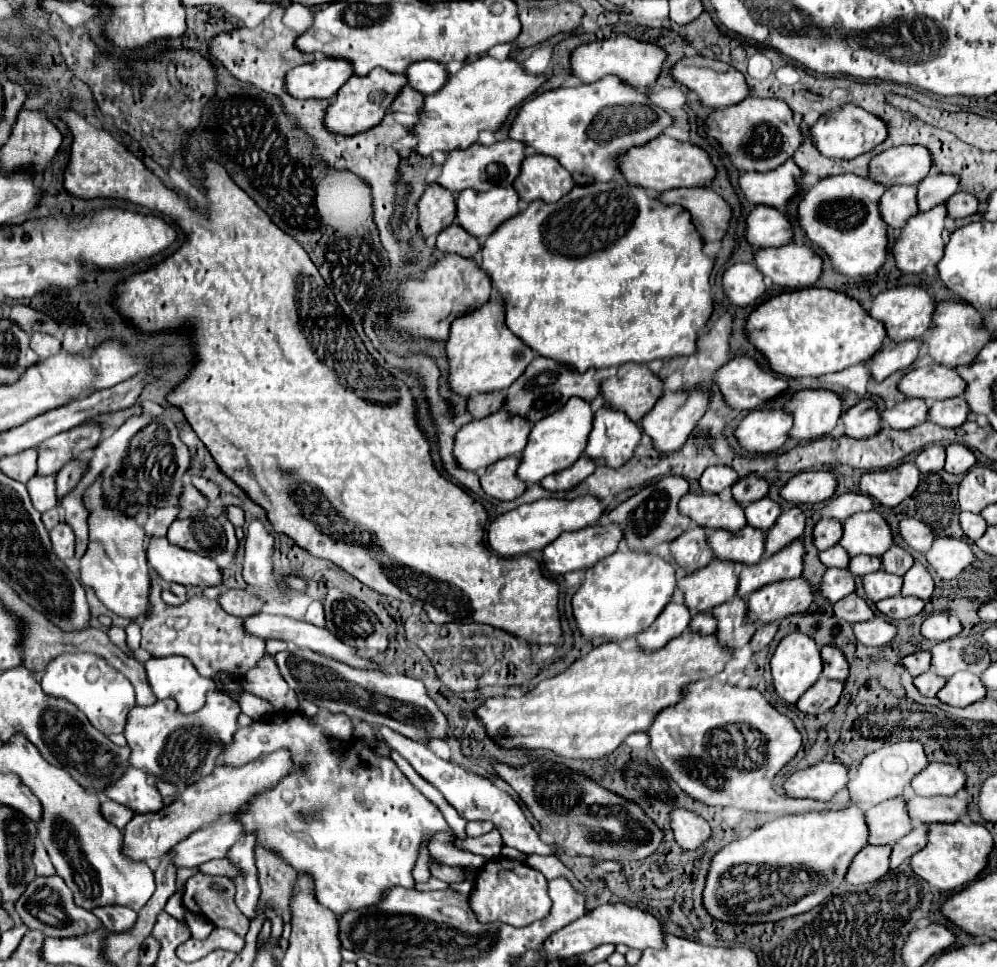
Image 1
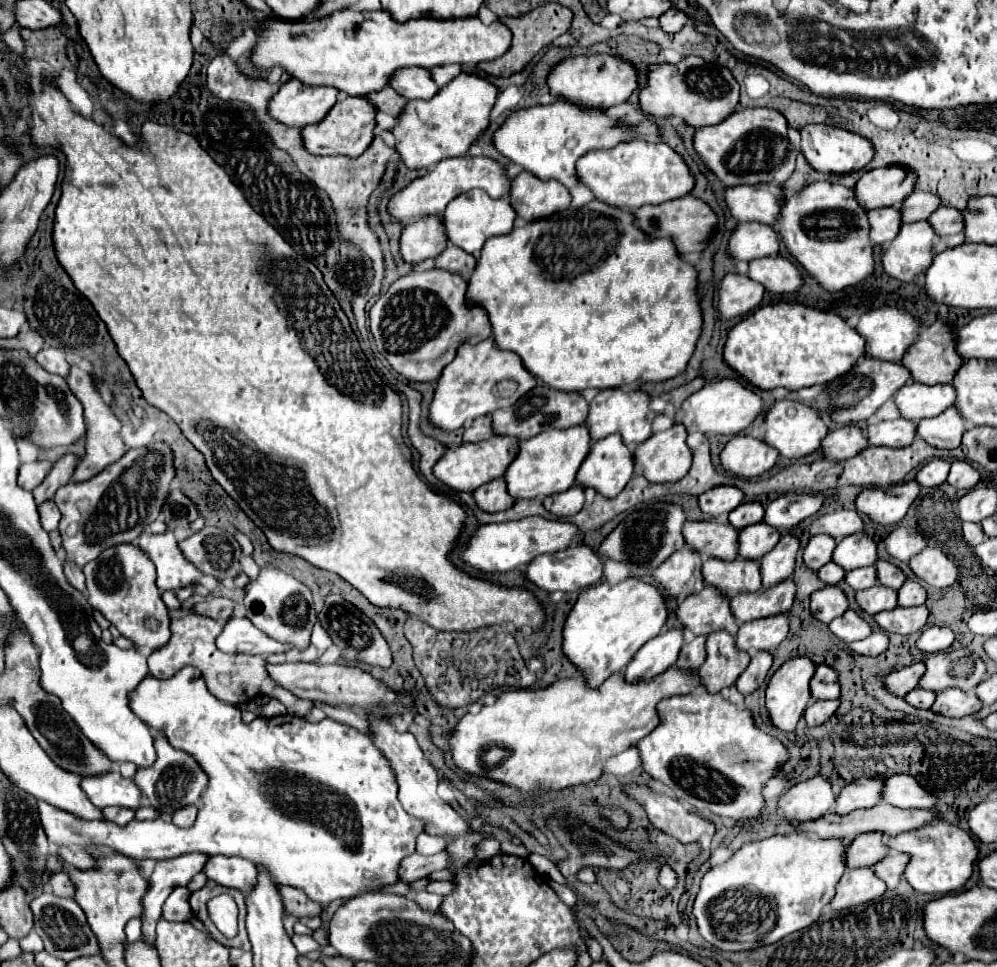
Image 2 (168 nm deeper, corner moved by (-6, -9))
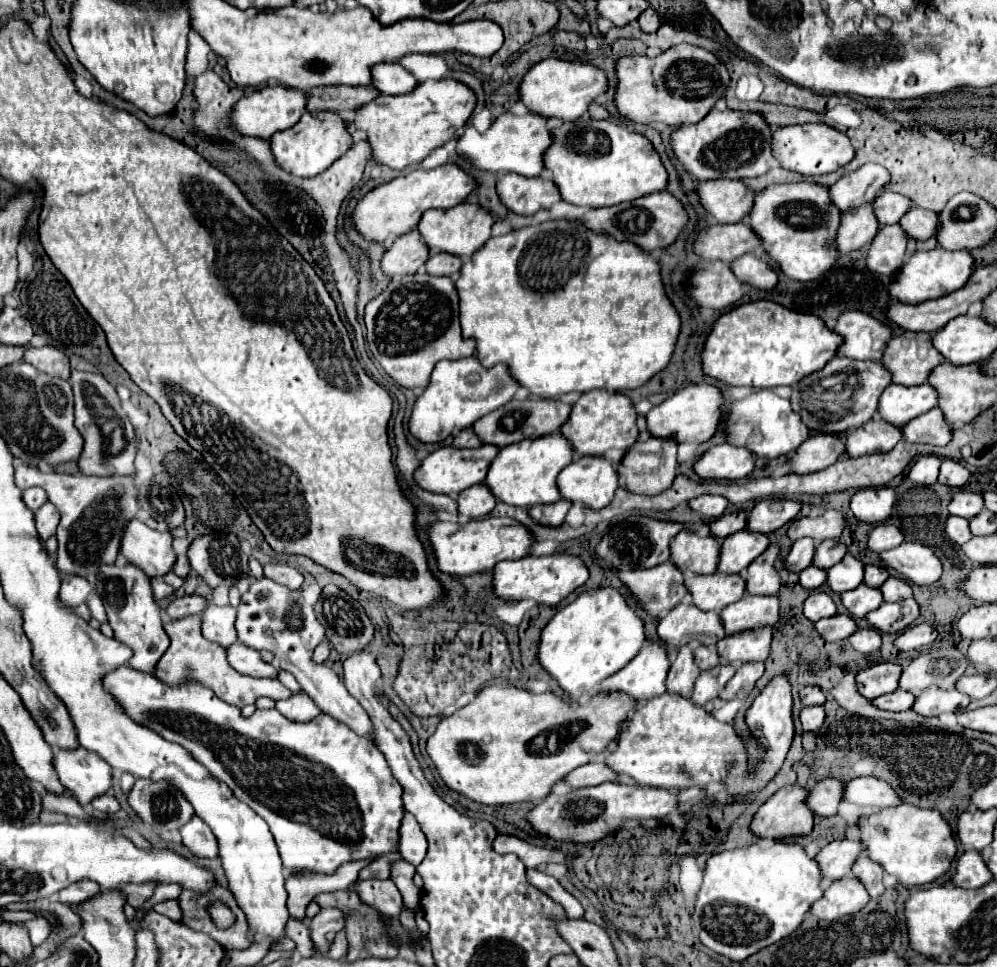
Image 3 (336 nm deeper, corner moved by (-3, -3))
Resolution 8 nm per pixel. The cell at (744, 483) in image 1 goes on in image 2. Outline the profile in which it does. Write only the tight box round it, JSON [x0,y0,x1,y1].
[729,502,763,530]

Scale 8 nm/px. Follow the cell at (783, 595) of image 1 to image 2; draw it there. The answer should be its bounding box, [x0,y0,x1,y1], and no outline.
[735,616,787,652]

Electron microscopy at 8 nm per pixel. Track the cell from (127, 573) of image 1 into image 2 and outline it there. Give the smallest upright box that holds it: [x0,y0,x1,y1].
[83,544,169,652]

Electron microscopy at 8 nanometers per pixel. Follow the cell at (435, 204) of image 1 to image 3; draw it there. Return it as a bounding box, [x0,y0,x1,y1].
[382,230,428,281]

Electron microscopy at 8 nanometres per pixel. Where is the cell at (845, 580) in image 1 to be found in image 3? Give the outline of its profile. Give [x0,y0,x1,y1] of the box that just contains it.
[804,592,836,622]

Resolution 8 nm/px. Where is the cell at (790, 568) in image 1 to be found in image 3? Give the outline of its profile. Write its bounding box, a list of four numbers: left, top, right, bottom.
[720,594,778,634]

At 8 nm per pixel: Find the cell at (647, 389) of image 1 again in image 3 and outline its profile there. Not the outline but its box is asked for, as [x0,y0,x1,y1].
[560,390,638,456]

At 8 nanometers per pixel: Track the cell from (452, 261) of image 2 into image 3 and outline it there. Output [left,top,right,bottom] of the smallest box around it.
[426,252,462,280]

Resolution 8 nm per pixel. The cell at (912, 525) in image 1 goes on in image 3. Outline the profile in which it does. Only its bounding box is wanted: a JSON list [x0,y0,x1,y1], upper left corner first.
[868,524,904,554]

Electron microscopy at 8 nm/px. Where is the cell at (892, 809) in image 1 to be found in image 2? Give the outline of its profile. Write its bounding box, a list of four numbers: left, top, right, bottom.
[845,832,887,868]

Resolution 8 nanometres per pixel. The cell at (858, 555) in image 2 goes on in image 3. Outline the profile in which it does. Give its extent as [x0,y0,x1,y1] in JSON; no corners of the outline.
[814,538,848,568]

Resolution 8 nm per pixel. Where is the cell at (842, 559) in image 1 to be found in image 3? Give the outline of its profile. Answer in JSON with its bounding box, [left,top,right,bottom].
[800,566,828,590]

